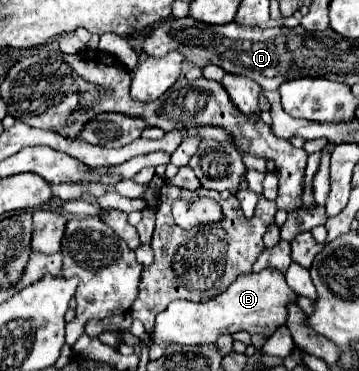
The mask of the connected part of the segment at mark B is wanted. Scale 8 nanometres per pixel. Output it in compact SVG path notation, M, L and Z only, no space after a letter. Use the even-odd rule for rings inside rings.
M264 269L260 273L240 275L224 293L214 297L208 303L192 303L192 301L172 301L162 313L156 315L156 325L148 339L142 339L142 345L152 347L158 343L172 345L208 345L214 343L220 335L248 331L248 333L264 333L266 337L286 319L286 305L296 301L296 293L286 285L284 275L276 269Z

